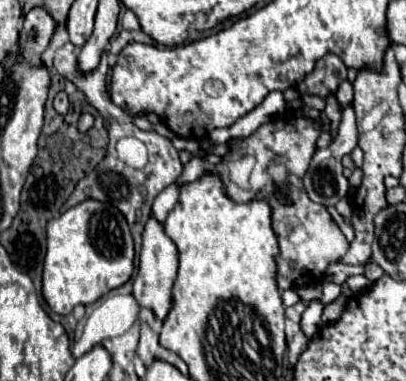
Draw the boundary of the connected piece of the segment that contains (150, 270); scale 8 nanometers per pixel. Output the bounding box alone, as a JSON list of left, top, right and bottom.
[133,216,177,320]

